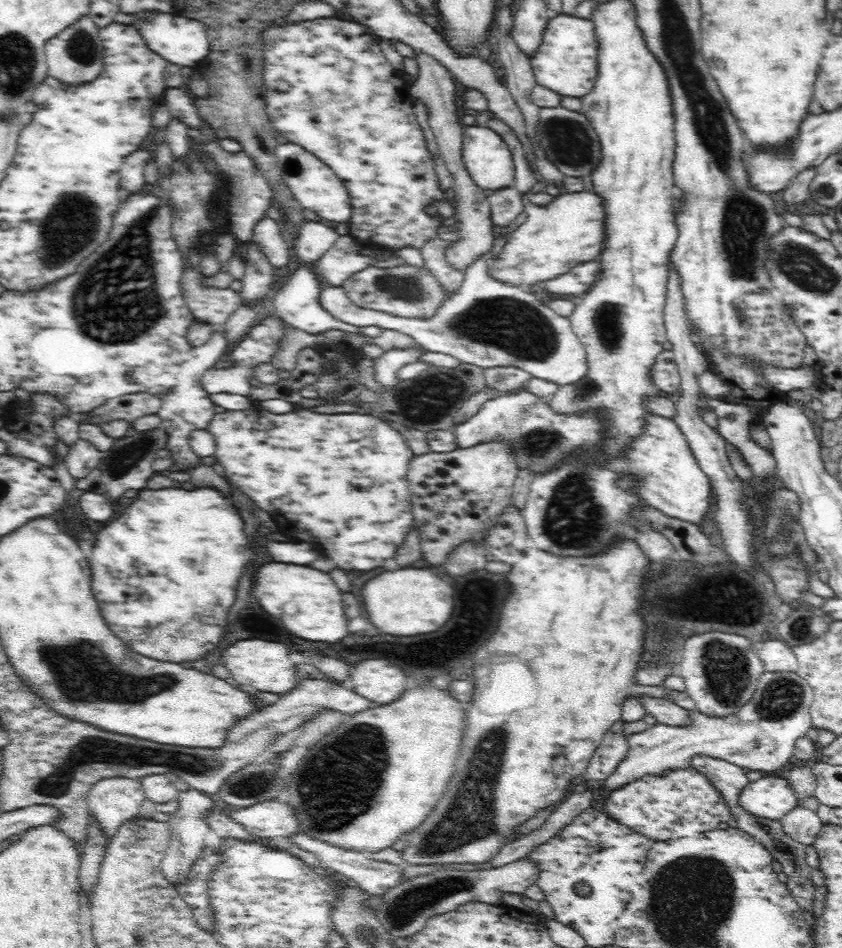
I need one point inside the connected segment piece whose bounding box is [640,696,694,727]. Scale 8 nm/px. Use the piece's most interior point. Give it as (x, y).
(664, 711)

